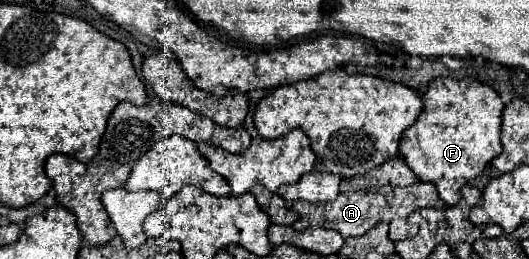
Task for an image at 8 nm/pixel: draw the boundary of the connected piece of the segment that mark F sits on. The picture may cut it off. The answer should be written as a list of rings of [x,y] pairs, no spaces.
[[[440,77],[440,79],[430,81],[428,91],[424,93],[422,101],[424,101],[424,109],[422,109],[418,121],[410,129],[406,129],[400,139],[400,155],[406,161],[406,165],[416,173],[418,181],[434,183],[440,199],[452,207],[460,201],[462,185],[466,185],[470,179],[478,177],[486,169],[486,165],[498,153],[502,153],[502,145],[500,145],[502,117],[500,115],[502,115],[504,103],[502,103],[500,95],[488,85],[482,85],[474,79],[456,81],[450,77]]]

